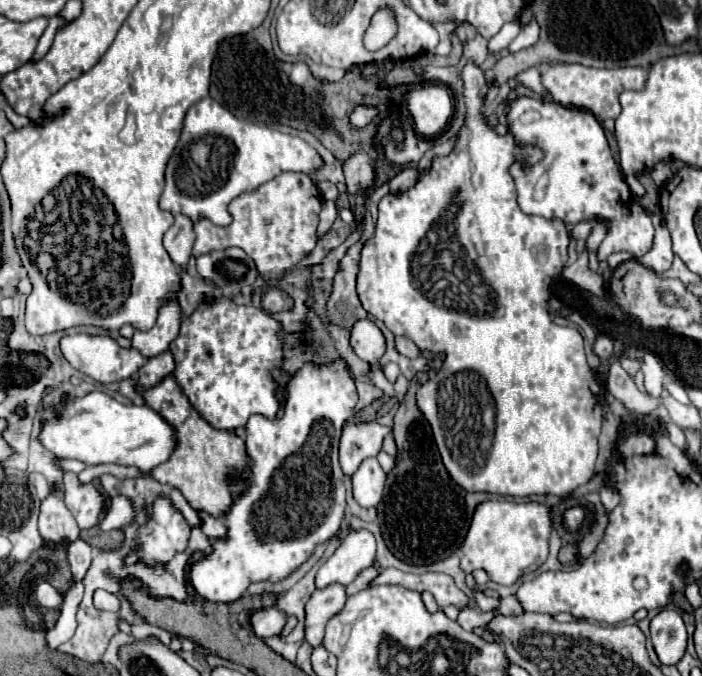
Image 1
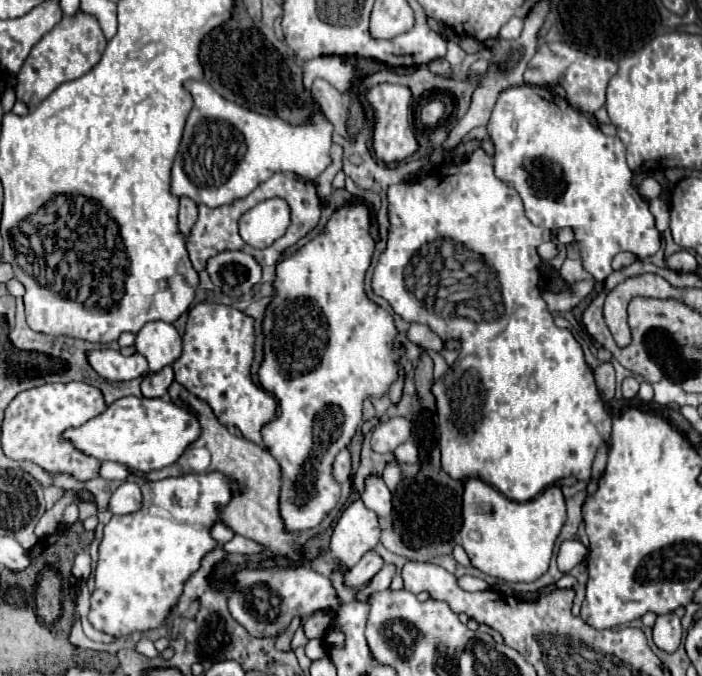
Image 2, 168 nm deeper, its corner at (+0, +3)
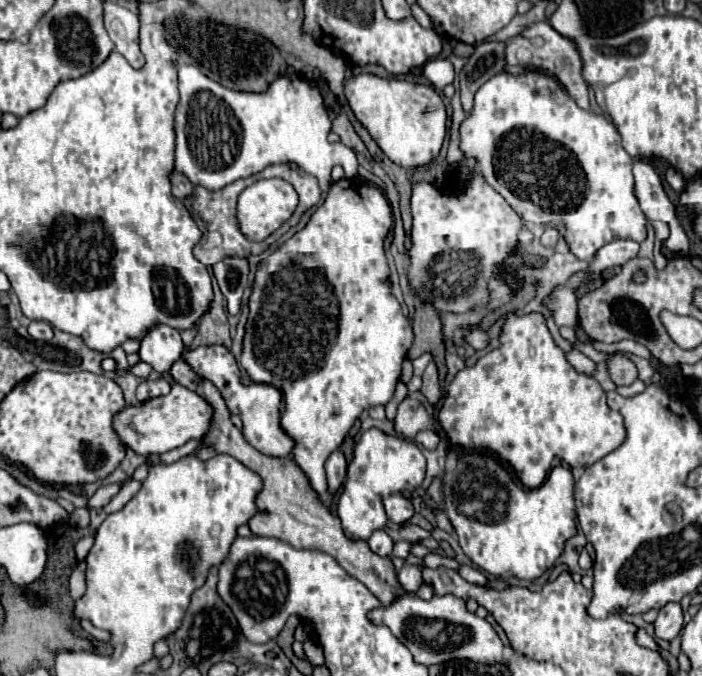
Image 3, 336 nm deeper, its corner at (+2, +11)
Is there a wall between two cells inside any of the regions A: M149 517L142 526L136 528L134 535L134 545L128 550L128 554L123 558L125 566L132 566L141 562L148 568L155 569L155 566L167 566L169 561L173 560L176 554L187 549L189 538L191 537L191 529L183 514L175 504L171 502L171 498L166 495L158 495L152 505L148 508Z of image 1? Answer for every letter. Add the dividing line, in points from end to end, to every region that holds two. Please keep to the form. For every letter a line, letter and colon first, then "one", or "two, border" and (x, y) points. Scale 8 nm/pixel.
A: one

